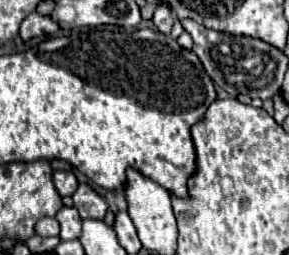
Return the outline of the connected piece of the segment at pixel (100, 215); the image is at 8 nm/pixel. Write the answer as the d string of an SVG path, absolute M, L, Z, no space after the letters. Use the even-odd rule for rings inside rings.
M79 184L79 188L75 190L75 196L73 196L73 202L75 202L75 208L79 210L81 218L103 220L109 210L107 202L99 194L95 194L87 184Z

